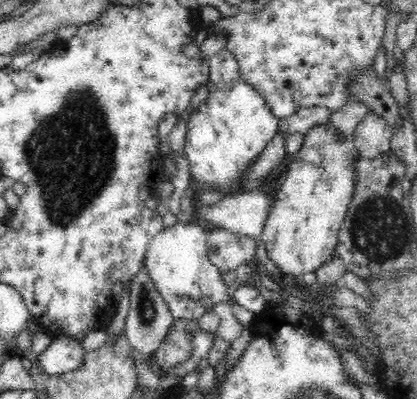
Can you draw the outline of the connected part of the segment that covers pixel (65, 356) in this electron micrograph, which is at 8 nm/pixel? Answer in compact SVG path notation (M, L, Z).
M58 334L52 337L50 346L42 354L32 357L44 370L45 377L52 381L61 374L78 370L84 364L84 352L80 342L65 334Z

